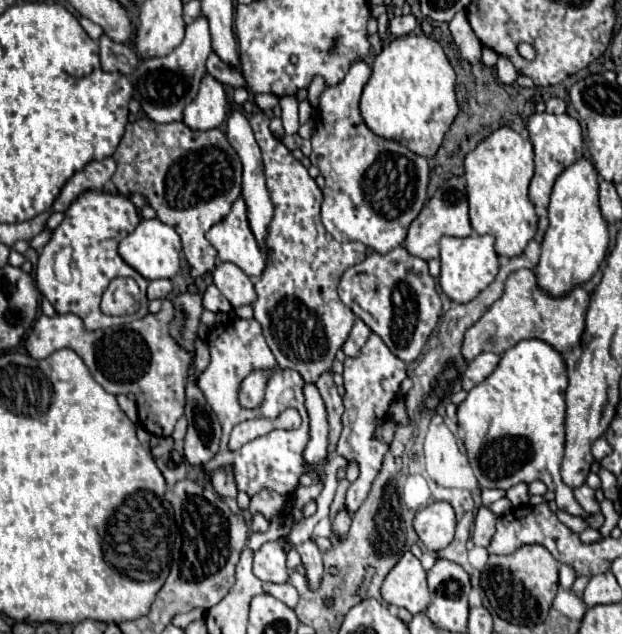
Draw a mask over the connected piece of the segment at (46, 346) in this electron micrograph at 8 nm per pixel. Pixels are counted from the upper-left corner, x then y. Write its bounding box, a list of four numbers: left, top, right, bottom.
[24,300,192,438]

